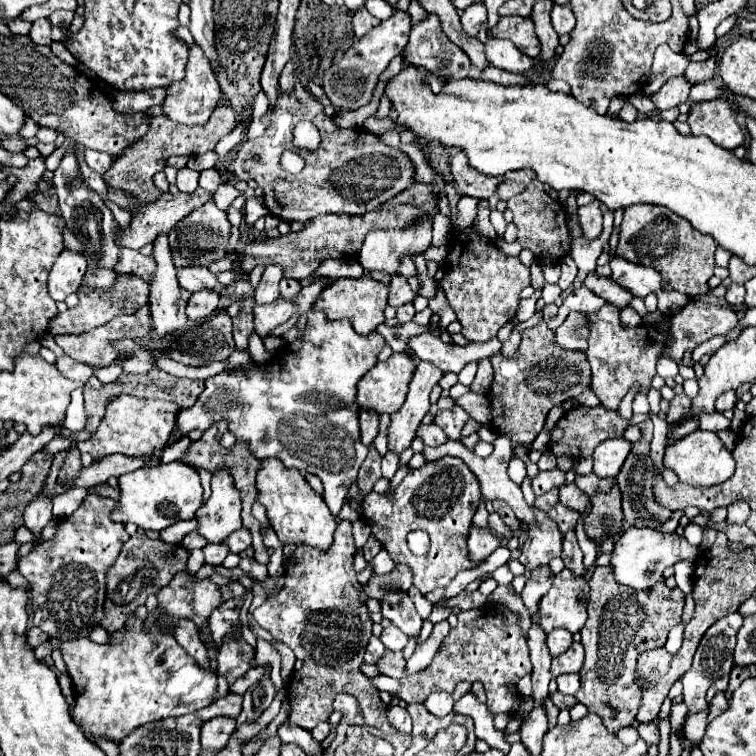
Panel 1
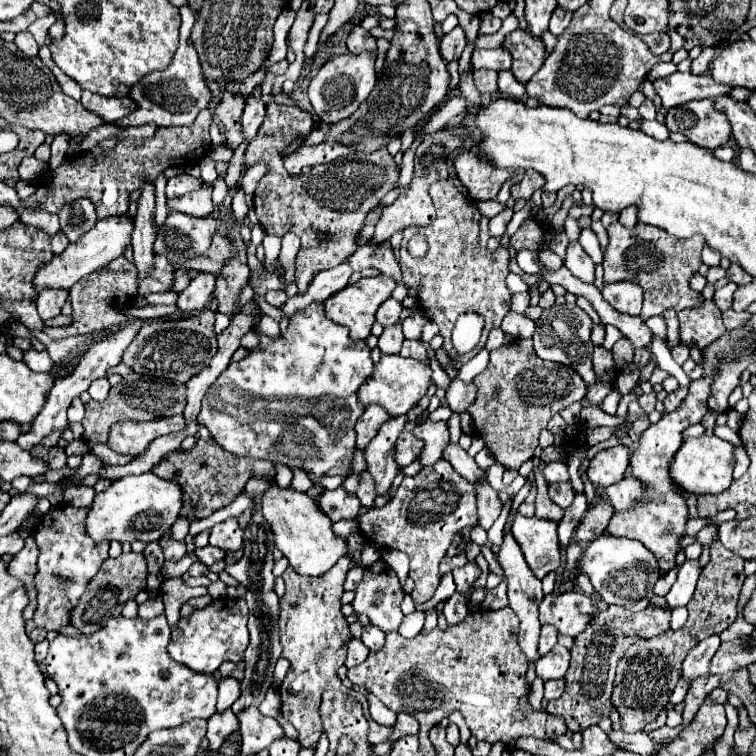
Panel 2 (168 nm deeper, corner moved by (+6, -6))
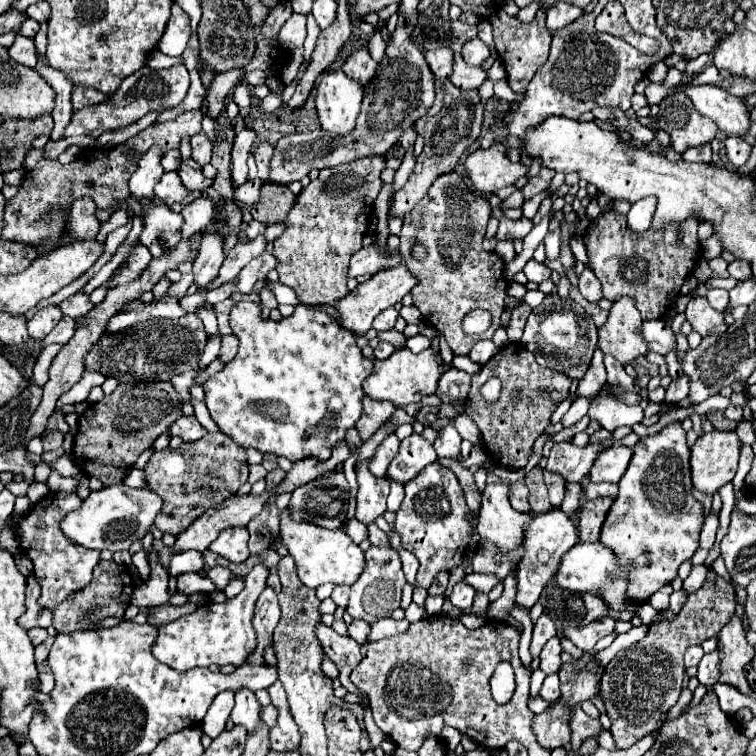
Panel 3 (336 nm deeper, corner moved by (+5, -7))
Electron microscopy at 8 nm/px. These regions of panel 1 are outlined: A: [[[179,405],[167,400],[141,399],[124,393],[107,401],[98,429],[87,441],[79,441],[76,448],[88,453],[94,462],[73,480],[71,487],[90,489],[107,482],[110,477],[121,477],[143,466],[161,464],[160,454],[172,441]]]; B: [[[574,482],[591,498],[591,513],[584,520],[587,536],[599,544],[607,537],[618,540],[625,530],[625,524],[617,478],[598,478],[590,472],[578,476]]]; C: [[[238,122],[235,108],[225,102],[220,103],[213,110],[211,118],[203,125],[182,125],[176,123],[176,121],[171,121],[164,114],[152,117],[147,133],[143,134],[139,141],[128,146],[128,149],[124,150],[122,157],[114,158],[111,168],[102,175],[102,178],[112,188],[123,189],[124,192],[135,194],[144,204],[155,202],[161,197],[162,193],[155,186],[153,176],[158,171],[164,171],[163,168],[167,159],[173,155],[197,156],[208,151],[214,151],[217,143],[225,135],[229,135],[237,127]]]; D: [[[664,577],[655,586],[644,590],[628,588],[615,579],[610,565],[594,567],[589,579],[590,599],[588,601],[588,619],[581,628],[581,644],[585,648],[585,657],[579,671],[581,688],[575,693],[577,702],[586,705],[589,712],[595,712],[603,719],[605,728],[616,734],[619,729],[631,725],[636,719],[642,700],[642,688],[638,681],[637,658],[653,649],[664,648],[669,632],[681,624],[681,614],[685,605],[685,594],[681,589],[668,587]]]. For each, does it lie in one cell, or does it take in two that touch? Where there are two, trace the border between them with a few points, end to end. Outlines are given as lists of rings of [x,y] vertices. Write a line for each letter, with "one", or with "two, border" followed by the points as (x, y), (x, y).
A: two, border (94, 462), (100, 457), (120, 453), (134, 457), (146, 455), (146, 465)
B: one
C: one
D: one

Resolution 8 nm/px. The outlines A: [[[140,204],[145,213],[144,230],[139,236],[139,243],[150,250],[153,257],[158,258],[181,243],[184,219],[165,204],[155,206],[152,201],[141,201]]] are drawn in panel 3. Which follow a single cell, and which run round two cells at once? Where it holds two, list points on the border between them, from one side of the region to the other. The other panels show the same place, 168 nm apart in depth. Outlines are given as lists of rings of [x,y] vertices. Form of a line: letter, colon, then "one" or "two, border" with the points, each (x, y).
A: one

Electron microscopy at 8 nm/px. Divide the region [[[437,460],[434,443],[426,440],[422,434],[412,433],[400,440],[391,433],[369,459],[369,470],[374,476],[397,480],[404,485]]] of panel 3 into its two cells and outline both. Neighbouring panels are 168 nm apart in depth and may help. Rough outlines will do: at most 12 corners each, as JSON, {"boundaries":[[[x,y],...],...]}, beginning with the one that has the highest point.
{"boundaries":[[[386,436],[369,459],[374,476],[386,478],[392,459],[398,455],[401,440]],[[412,433],[401,440],[386,478],[404,485],[437,460],[434,443]]]}

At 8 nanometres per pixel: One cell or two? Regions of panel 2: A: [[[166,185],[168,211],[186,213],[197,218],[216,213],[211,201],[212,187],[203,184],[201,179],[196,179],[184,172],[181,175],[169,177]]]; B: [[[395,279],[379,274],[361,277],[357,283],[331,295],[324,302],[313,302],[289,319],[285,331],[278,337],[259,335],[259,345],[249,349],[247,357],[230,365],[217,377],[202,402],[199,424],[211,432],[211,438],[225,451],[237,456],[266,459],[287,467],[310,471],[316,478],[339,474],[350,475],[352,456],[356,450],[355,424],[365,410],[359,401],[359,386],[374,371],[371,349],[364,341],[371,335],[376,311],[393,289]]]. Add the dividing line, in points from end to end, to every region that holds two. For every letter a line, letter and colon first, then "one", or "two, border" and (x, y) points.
A: two, border (204, 184), (196, 190), (183, 194), (179, 198), (168, 200)
B: two, border (324, 302), (323, 309), (329, 318), (343, 326), (354, 340), (363, 340)

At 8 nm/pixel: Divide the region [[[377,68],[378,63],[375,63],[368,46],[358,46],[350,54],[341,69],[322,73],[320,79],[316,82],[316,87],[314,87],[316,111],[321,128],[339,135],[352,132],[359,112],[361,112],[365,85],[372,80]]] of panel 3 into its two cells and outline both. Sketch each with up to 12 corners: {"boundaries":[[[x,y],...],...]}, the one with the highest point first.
{"boundaries":[[[358,46],[341,69],[367,85],[375,63],[368,46]],[[339,69],[314,89],[320,127],[352,132],[365,84]]]}

